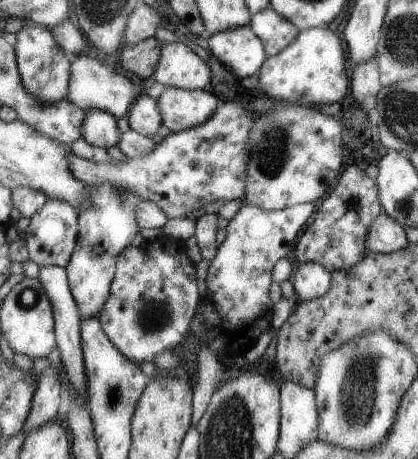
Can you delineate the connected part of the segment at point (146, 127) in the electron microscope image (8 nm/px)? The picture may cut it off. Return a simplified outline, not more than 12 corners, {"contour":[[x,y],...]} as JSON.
{"contour":[[139,95],[129,105],[127,123],[141,136],[155,135],[161,124],[156,100]]}

